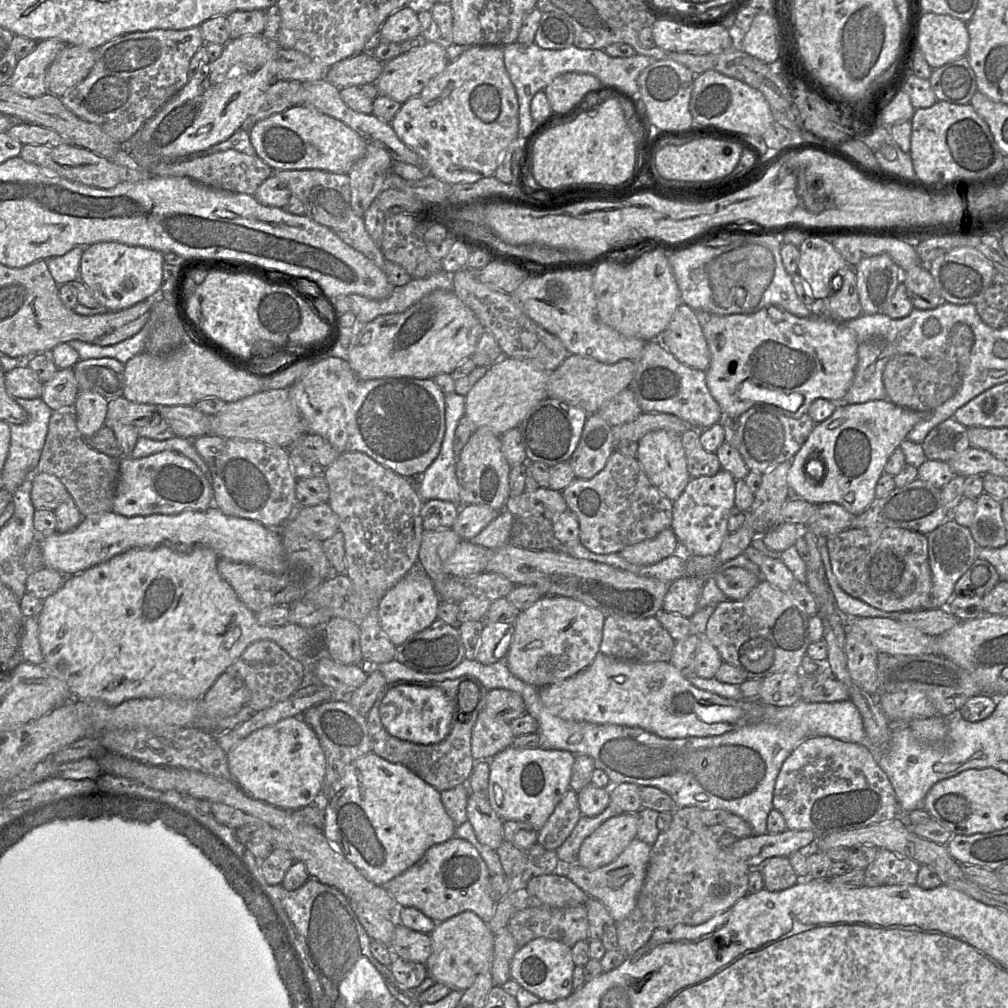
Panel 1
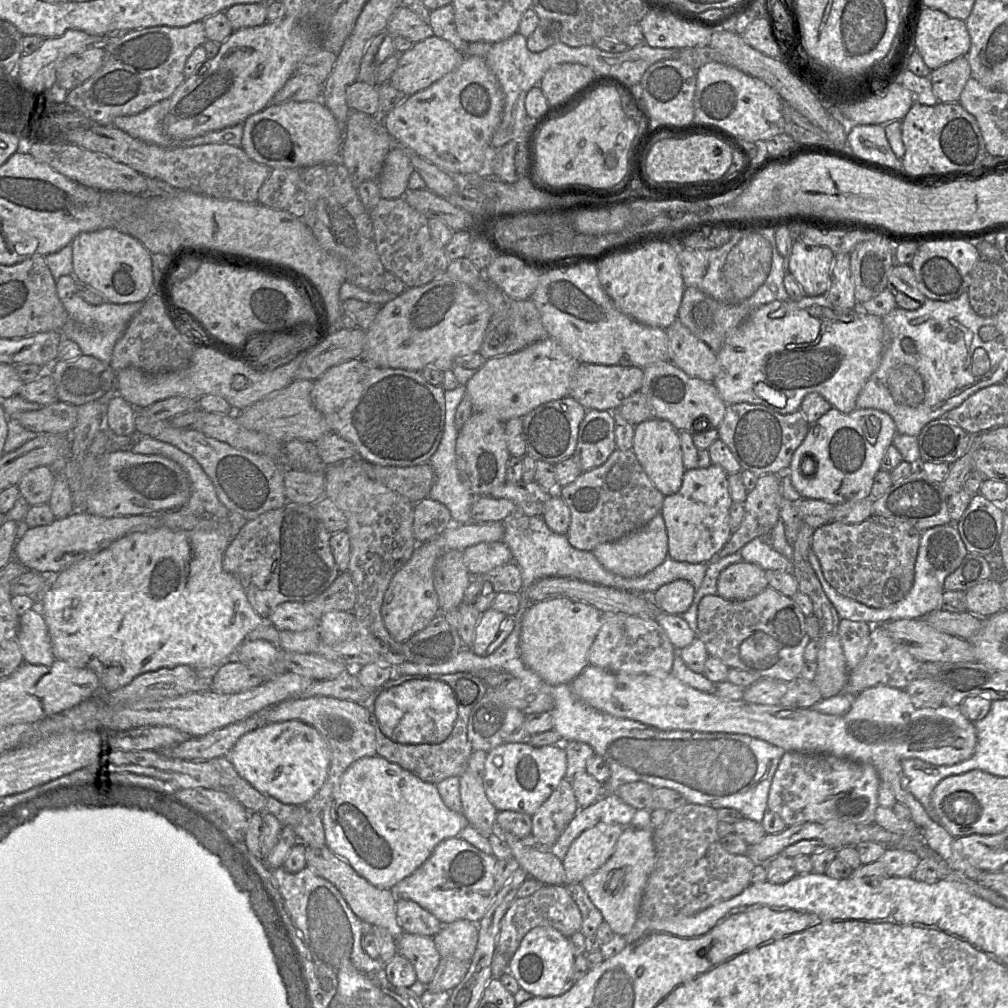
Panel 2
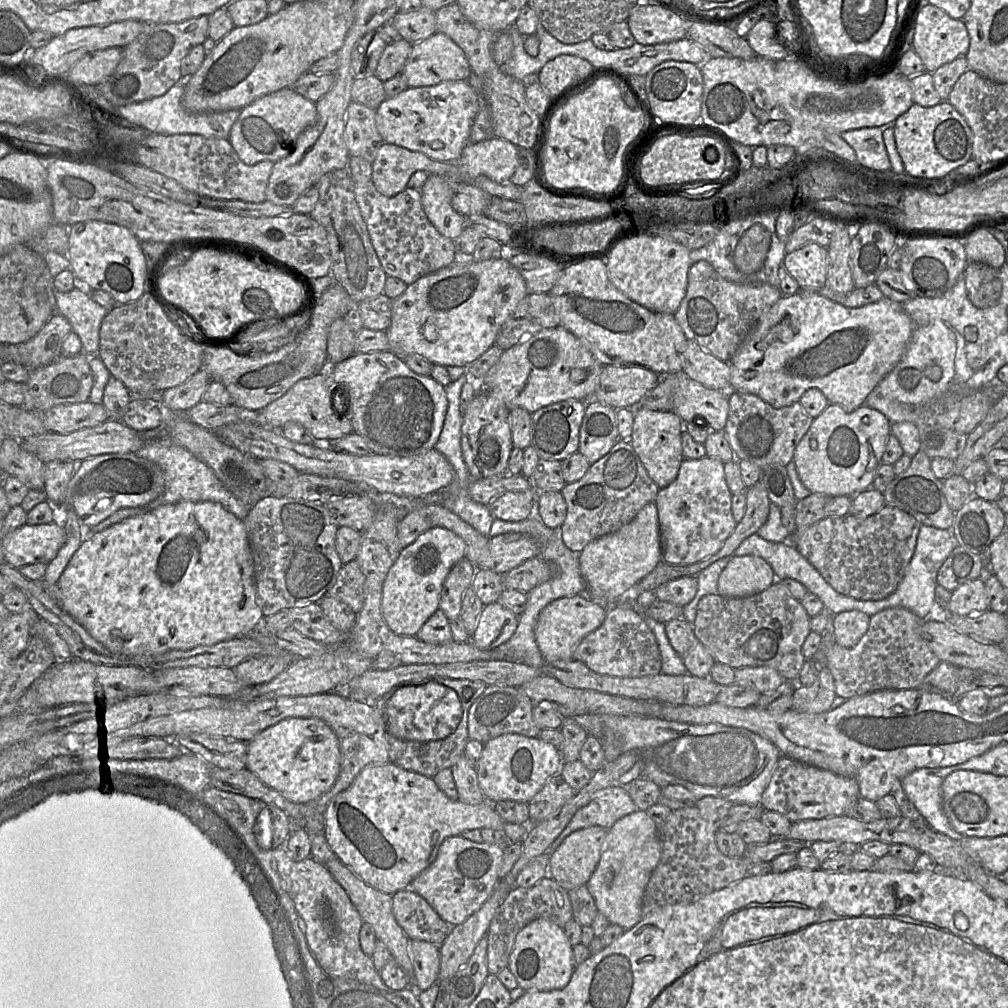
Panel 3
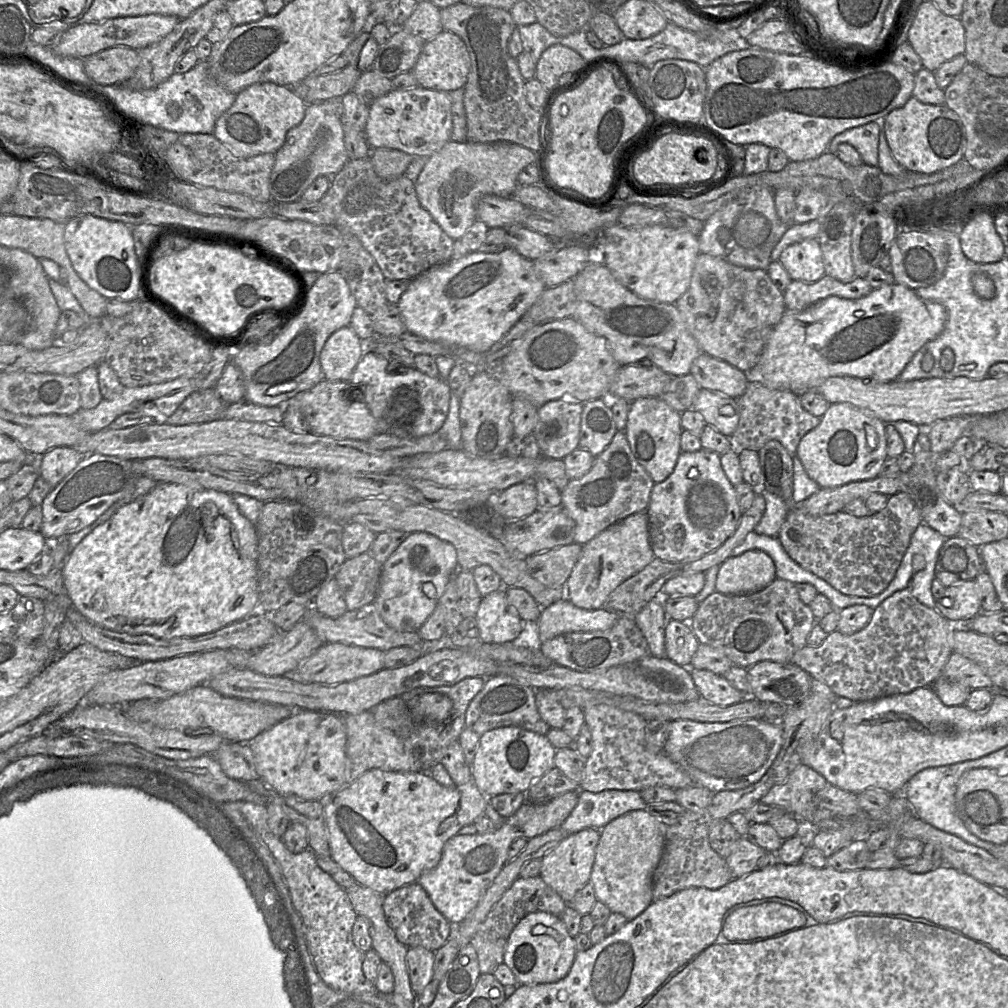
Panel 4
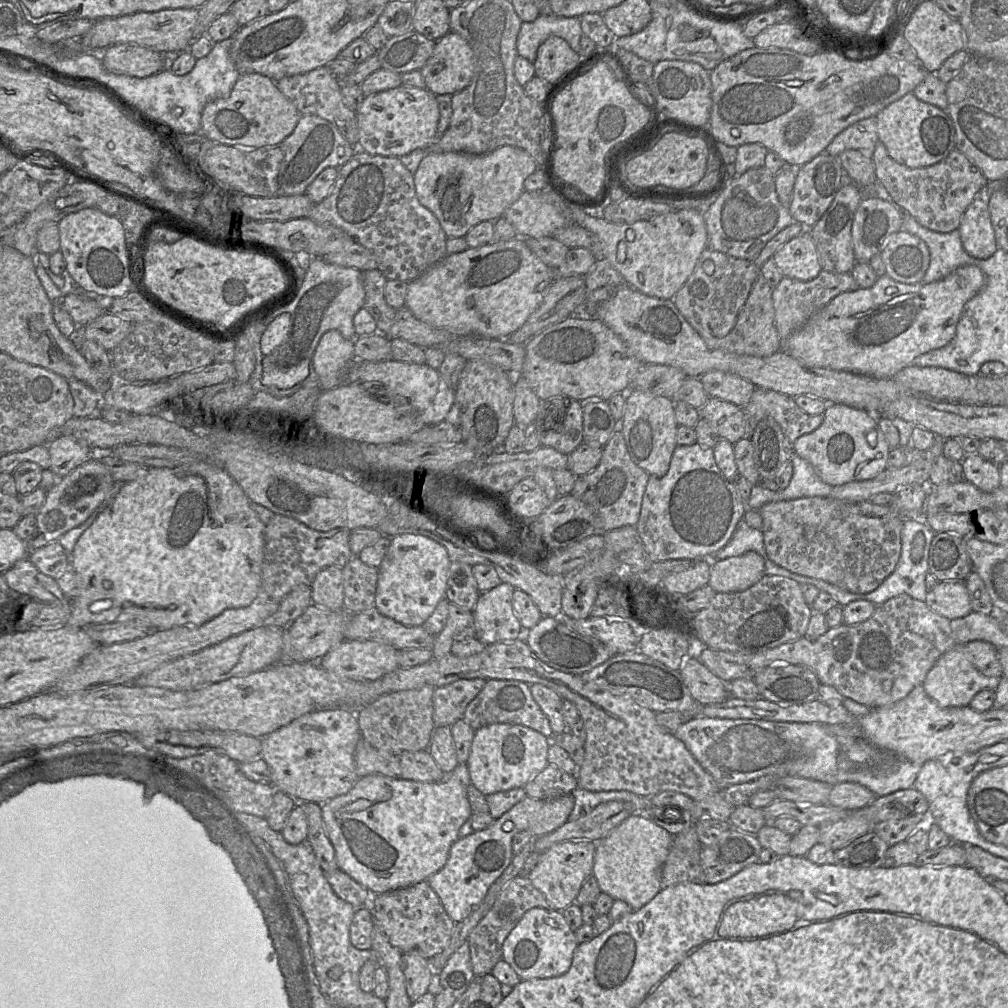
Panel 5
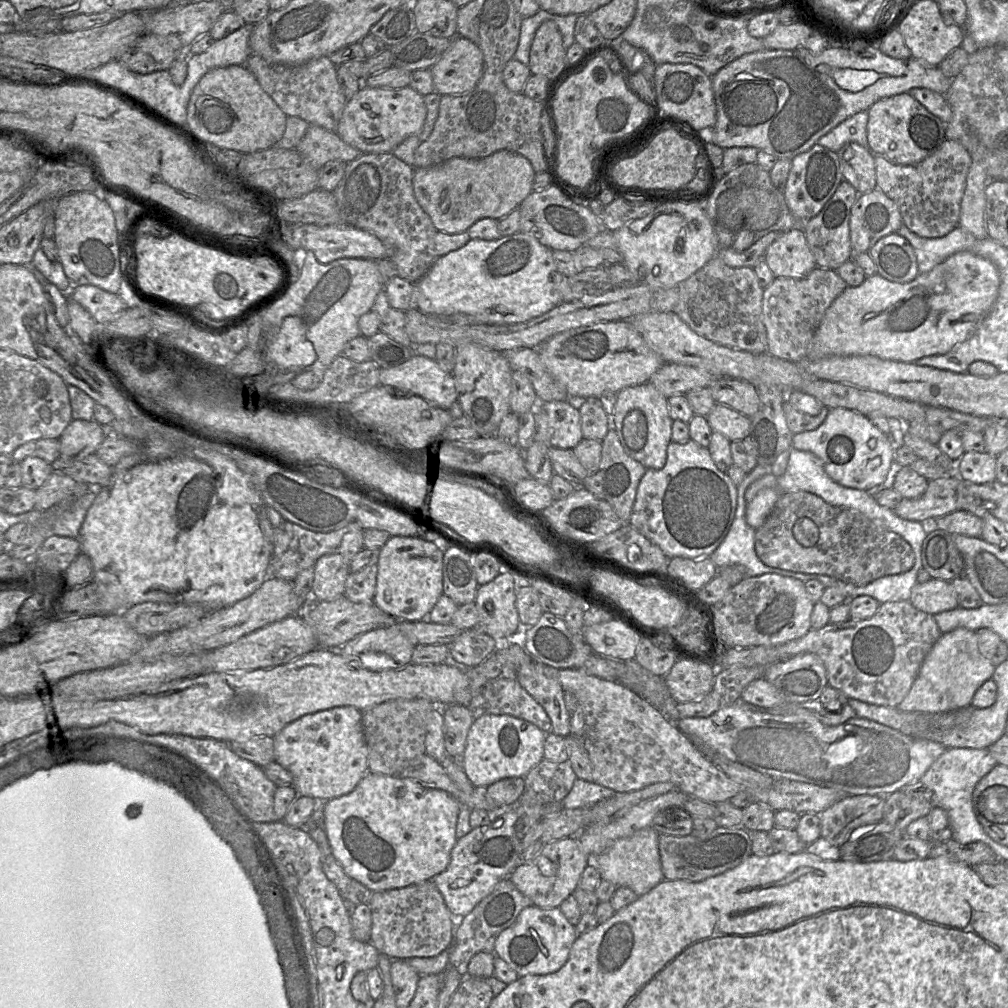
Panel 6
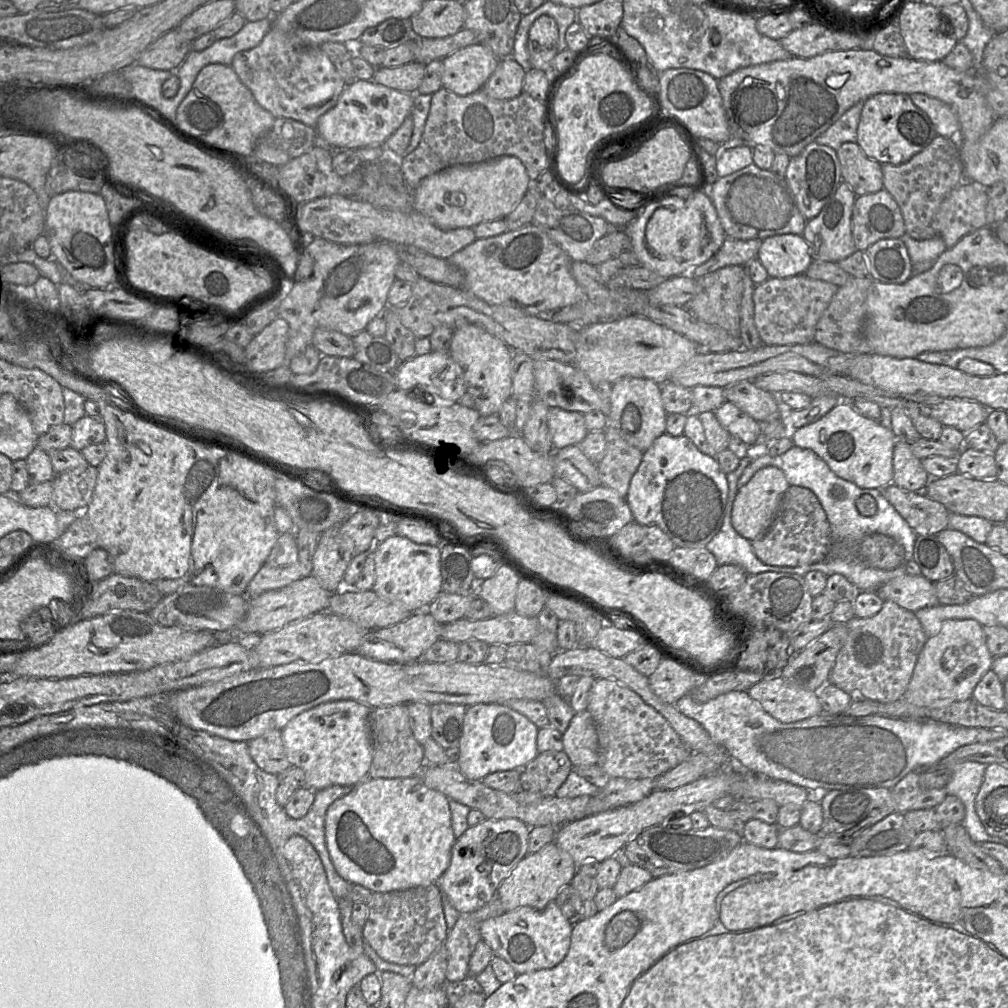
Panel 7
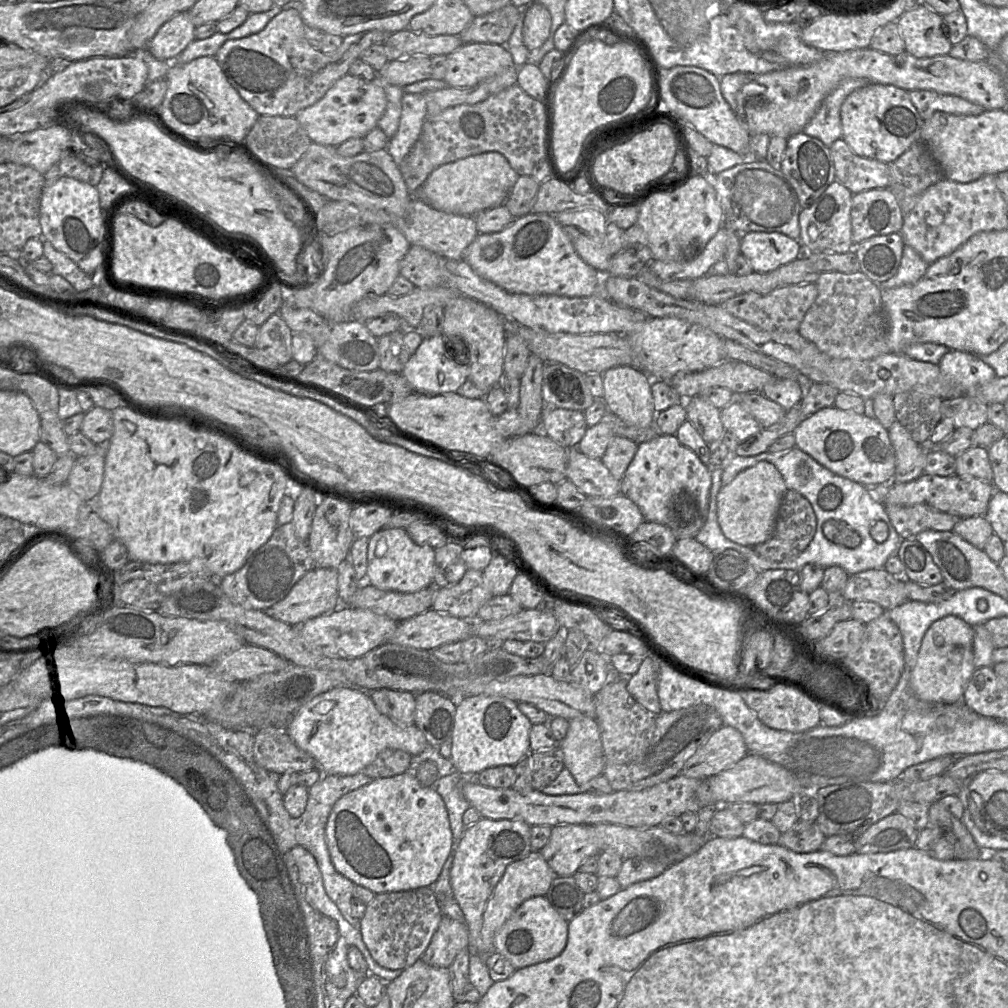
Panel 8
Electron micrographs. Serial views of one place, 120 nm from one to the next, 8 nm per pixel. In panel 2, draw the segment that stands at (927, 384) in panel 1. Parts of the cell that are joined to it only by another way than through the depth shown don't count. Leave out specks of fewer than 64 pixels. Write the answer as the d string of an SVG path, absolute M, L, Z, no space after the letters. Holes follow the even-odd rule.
M902 364L890 369L887 387L895 402L916 407L925 398L925 387L920 373L912 366Z

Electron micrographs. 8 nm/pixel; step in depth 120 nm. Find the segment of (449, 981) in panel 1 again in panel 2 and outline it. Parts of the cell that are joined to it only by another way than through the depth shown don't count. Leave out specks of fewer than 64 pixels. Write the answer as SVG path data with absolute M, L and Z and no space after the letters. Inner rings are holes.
M460 919L443 924L433 936L434 943L441 957L451 957L471 962L479 938L479 926L469 920Z

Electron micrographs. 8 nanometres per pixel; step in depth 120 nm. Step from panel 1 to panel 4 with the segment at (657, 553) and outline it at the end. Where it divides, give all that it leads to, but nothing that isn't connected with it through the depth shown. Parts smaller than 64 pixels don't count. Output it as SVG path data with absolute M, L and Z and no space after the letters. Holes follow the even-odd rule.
M646 511L612 524L582 546L581 554L566 581L566 597L575 606L594 610L604 607L612 591L654 559L649 541Z

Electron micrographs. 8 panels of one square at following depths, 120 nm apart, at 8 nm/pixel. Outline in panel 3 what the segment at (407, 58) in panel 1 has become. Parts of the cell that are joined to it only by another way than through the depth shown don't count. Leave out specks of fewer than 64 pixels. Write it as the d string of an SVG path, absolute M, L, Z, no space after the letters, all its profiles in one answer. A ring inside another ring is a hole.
M435 32L429 38L413 44L399 75L402 75L409 87L434 86L444 81L467 80L471 68L462 48L449 36Z

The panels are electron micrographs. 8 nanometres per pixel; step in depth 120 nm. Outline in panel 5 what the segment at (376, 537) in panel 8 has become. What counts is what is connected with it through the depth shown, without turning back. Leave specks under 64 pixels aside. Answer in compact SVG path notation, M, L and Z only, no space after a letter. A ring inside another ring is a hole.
M401 534L391 538L389 549L378 567L376 609L384 616L406 626L422 626L445 598L451 561L444 546L417 534Z

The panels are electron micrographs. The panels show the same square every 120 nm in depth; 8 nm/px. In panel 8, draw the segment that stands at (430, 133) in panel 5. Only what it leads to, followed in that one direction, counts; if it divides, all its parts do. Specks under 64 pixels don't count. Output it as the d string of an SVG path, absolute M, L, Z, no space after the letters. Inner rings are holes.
M348 73L337 80L319 101L299 111L295 118L312 142L337 147L350 138L364 138L377 127L386 105L382 83L378 80L367 81Z

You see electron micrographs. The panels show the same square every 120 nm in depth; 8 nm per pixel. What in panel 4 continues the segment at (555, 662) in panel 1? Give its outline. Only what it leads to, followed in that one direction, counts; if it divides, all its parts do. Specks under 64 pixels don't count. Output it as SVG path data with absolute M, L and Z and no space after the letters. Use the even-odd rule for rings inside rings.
M563 598L552 603L546 608L542 608L541 614L537 620L538 634L541 642L552 639L558 635L569 632L593 632L610 629L618 619L616 612L605 607L594 610L587 610L575 606L567 598Z

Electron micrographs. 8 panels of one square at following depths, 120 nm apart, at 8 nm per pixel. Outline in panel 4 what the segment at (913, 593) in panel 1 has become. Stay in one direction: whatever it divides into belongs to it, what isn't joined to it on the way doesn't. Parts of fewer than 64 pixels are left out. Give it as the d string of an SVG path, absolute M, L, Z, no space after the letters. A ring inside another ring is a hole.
M898 492L889 497L884 509L868 517L855 517L843 510L813 516L798 506L791 507L777 539L798 565L839 592L874 597L895 577L911 537L921 522L920 510L913 499L905 492Z

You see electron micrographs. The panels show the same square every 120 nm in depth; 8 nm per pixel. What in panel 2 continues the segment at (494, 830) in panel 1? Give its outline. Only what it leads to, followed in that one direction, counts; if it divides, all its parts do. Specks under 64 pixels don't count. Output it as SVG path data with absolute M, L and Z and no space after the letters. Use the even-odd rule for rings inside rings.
M467 770L459 776L462 814L469 825L481 835L488 837L492 834L496 823L496 808L489 802L482 780L476 779Z

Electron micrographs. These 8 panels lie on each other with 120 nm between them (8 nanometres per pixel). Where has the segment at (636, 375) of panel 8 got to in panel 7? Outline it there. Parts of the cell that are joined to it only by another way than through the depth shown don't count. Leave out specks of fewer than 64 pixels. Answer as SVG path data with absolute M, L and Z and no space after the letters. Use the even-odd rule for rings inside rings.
M623 377L612 383L609 426L631 446L646 451L653 442L666 433L667 412L661 397L661 385L646 378Z

